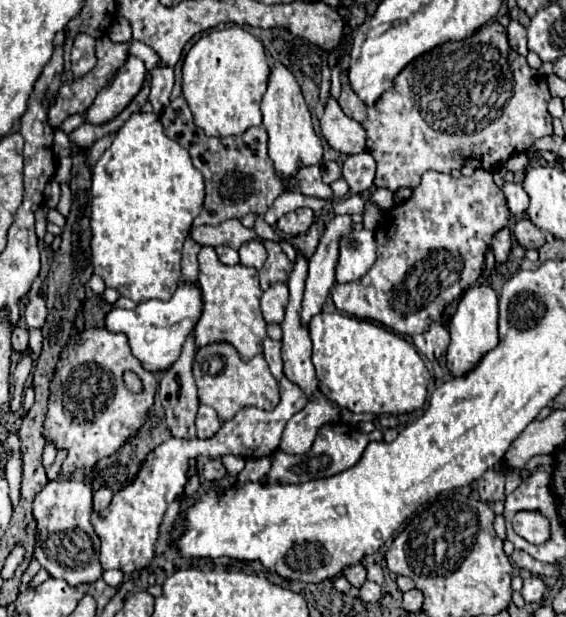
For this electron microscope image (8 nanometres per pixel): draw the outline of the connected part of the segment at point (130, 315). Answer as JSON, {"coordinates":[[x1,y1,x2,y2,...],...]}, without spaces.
{"coordinates":[[181,282,169,302,147,300,147,302,139,304,135,310,123,310,123,308,115,306,107,314,105,326,111,332,127,334,133,356,137,356,141,360,145,370,157,372,157,370,167,370,179,358,183,342,193,332,193,328,201,316,201,310,203,310,203,300,201,300,199,282]]}

